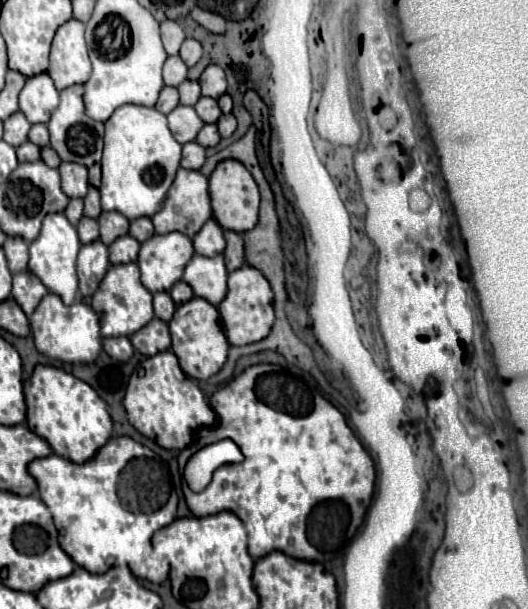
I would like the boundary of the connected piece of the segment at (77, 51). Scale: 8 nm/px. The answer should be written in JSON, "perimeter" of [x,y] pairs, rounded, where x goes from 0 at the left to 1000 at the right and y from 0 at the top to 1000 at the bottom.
{"perimeter":[[[131,31],[119,38],[97,74],[97,107],[89,113],[108,149],[134,140],[157,140],[172,123],[172,100],[161,74],[161,41],[153,34]]]}

